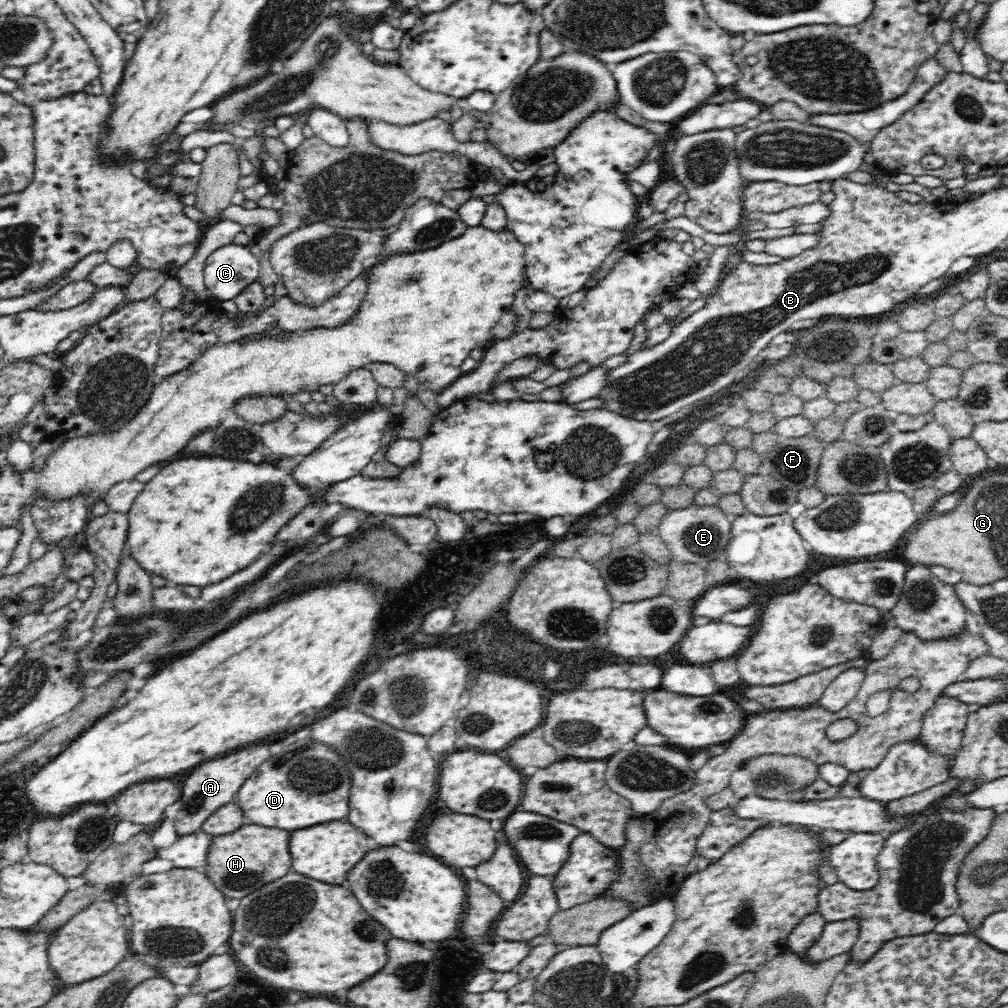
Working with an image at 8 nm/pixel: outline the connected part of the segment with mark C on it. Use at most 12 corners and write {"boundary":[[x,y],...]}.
{"boundary":[[251,245],[220,246],[203,266],[205,286],[220,301],[257,281]]}

